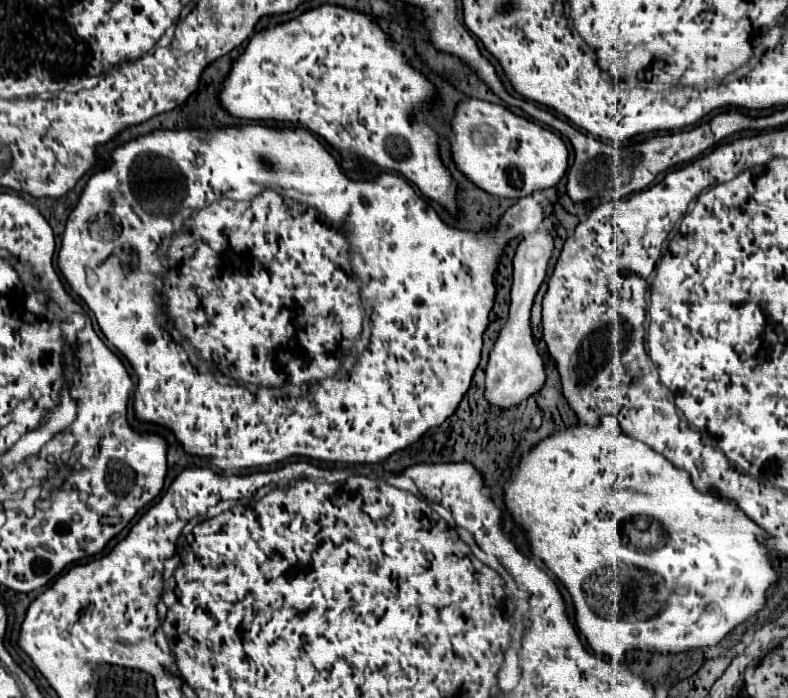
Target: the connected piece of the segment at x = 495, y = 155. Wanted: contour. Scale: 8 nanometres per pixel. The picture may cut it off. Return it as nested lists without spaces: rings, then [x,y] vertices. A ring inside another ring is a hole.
[[[478,98],[462,100],[452,118],[450,154],[454,166],[480,190],[500,198],[526,198],[560,182],[568,168],[568,150],[564,140],[542,124],[512,114],[500,104]]]

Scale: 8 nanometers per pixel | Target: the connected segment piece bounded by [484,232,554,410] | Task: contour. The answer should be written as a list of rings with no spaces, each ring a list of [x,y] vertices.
[[[536,232],[528,238],[524,238],[516,250],[514,256],[514,284],[510,292],[510,314],[506,326],[500,330],[496,344],[490,352],[490,360],[486,366],[486,402],[492,408],[508,410],[512,406],[522,404],[530,396],[538,394],[546,382],[546,370],[544,370],[544,358],[536,348],[536,340],[532,336],[530,328],[530,308],[534,302],[534,296],[546,276],[548,260],[552,254],[552,238],[548,232]]]

